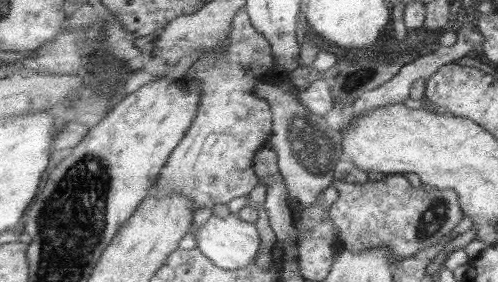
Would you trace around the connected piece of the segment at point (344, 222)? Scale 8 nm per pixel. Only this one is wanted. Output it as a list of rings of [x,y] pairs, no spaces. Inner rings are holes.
[[[386,174],[380,182],[369,180],[366,184],[347,184],[333,179],[332,185],[340,197],[330,206],[329,219],[337,228],[339,242],[352,253],[384,247],[392,253],[393,262],[406,259],[440,242],[443,236],[449,236],[463,218],[458,195],[454,191],[432,188],[430,192],[426,192],[422,188],[414,189],[404,174]]]

